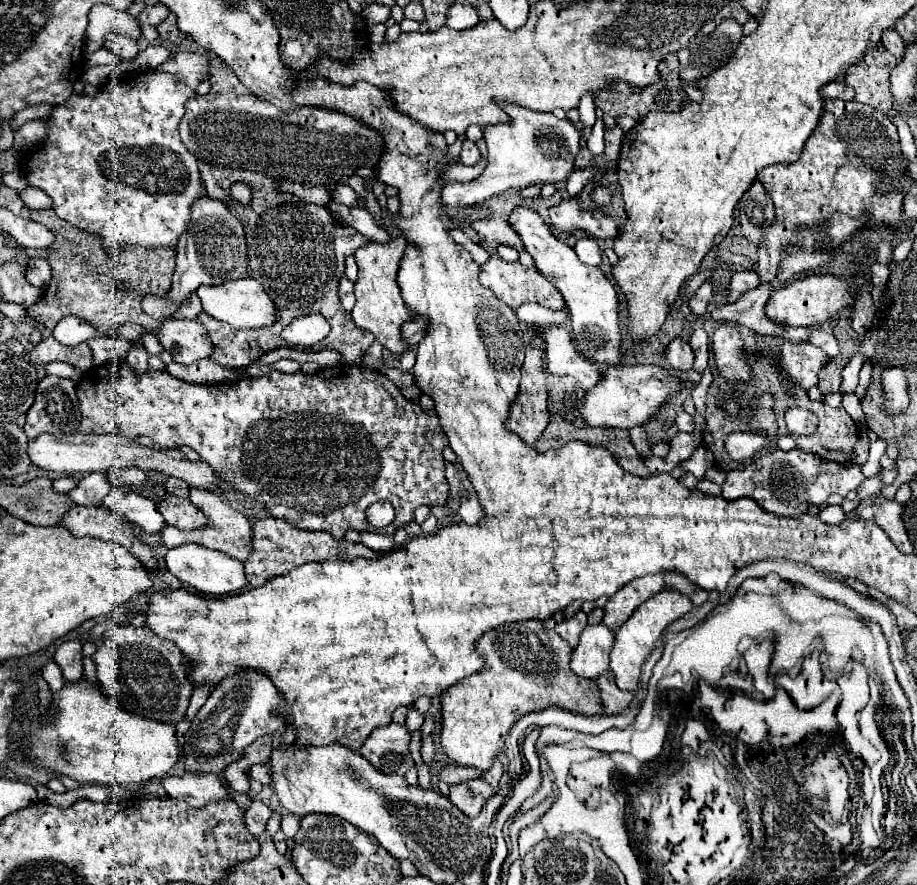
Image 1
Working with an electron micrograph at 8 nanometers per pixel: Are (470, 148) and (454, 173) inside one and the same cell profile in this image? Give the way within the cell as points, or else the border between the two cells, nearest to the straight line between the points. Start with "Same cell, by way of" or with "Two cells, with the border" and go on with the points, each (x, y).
Two cells, with the border (458, 160), (460, 163), (472, 167), (478, 164), (478, 162), (481, 162), (481, 157)

